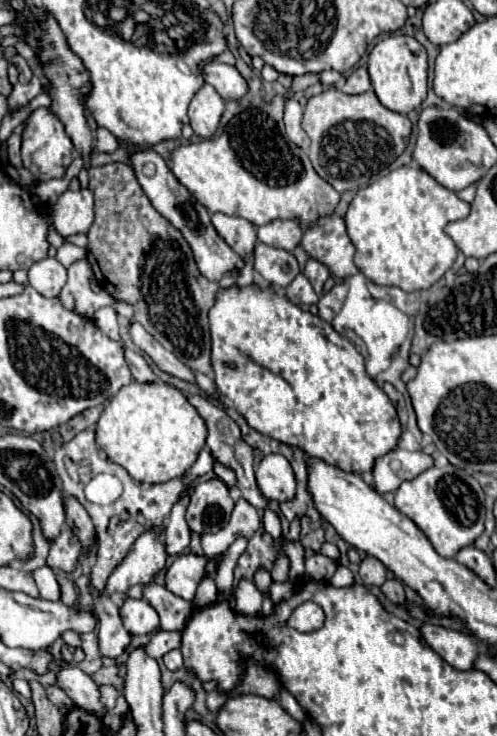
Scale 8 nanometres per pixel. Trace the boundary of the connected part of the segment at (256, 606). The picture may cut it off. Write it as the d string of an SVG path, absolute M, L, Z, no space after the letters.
M241 578L235 588L235 610L241 614L261 614L261 592L247 578Z

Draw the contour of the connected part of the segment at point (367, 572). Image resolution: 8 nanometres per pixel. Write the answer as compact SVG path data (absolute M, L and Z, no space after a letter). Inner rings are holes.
M373 556L363 558L361 568L359 568L359 576L363 580L363 584L367 586L381 586L387 580L387 568Z

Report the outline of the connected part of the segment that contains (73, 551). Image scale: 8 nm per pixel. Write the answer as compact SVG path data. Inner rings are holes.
M61 530L61 534L53 540L51 550L49 550L49 558L47 558L47 566L49 568L57 568L65 574L71 574L77 566L81 554L81 546L79 540L73 536L71 530Z

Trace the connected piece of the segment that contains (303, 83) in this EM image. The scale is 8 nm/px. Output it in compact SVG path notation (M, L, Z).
M305 74L305 76L295 76L293 78L293 82L291 82L291 86L287 88L289 90L289 96L293 96L295 92L299 92L299 90L305 90L305 88L309 88L311 84L317 84L317 74Z

